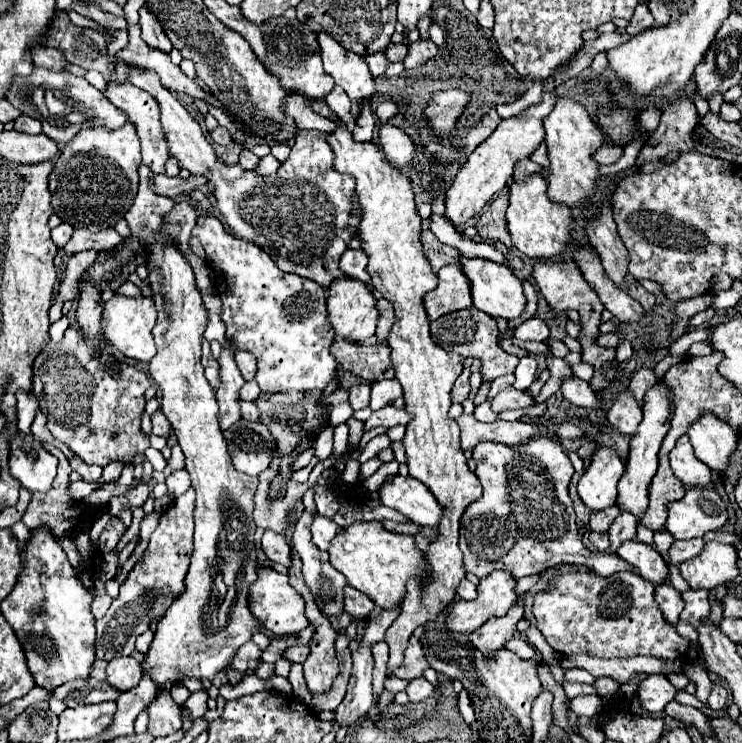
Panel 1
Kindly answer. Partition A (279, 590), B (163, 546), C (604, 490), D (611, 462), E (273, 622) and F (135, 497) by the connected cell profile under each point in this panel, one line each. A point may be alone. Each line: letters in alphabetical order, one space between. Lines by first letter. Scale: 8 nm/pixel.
A E
B
C D
F

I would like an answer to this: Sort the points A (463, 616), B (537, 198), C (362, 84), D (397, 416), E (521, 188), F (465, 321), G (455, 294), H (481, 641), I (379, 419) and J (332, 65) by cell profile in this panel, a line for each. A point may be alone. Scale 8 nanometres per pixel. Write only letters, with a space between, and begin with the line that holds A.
A
B E
C J
D I
F
G
H

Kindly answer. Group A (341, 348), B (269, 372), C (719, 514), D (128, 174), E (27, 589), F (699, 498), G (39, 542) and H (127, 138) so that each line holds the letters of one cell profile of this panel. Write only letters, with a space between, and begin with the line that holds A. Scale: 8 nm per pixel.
A
B
C F
D H
E G

